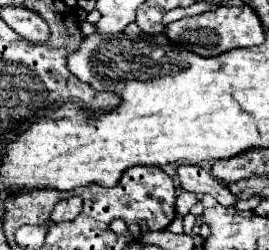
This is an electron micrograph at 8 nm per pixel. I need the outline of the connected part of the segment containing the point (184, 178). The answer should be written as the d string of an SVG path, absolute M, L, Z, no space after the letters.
M180 165L178 167L180 187L194 195L212 195L220 205L232 207L236 205L236 197L226 191L226 185L222 185L216 177L212 177L210 171L198 167L198 165Z

